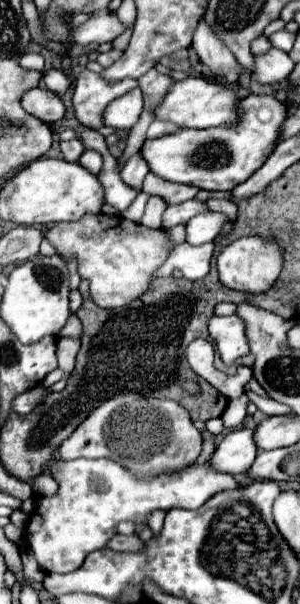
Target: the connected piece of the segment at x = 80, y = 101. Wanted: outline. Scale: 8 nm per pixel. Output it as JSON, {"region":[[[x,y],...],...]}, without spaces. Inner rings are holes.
{"region":[[[83,69],[75,83],[75,95],[73,95],[73,107],[77,119],[91,129],[101,127],[101,113],[113,99],[125,95],[129,89],[137,87],[135,79],[123,79],[119,83],[103,81],[99,73],[93,73],[89,69]]]}

